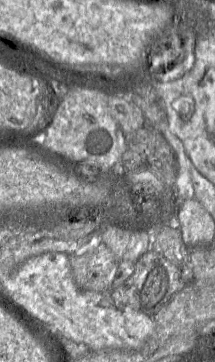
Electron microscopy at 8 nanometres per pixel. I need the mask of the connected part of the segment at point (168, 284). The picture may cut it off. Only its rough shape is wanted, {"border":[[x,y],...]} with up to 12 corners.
{"border":[[147,251],[110,293],[154,316],[182,288],[180,268]]}

